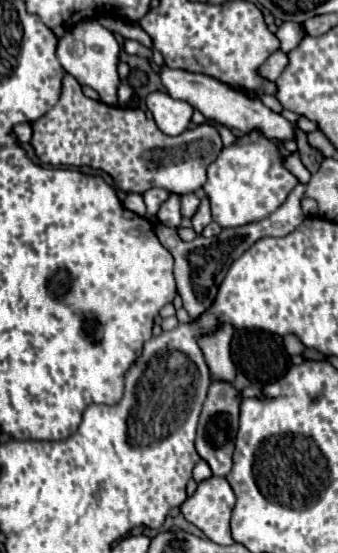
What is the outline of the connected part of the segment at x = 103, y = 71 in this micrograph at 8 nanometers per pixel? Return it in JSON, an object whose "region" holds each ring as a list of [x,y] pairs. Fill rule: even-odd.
{"region":[[[82,20],[70,32],[66,32],[64,38],[58,40],[56,56],[62,64],[62,68],[72,74],[82,86],[94,88],[100,96],[102,102],[106,104],[116,104],[116,88],[120,84],[118,78],[118,58],[120,58],[120,44],[116,42],[114,34],[106,30],[98,20]]]}

